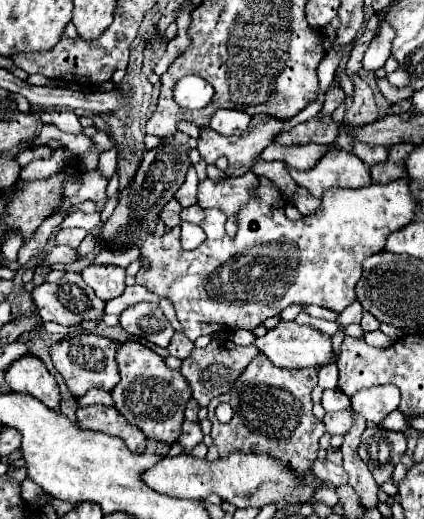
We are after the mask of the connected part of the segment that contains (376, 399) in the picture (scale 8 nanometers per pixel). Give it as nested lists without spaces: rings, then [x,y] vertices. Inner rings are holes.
[[[392,384],[374,386],[356,392],[352,398],[352,410],[364,416],[370,424],[380,424],[388,414],[398,410],[400,390]]]

